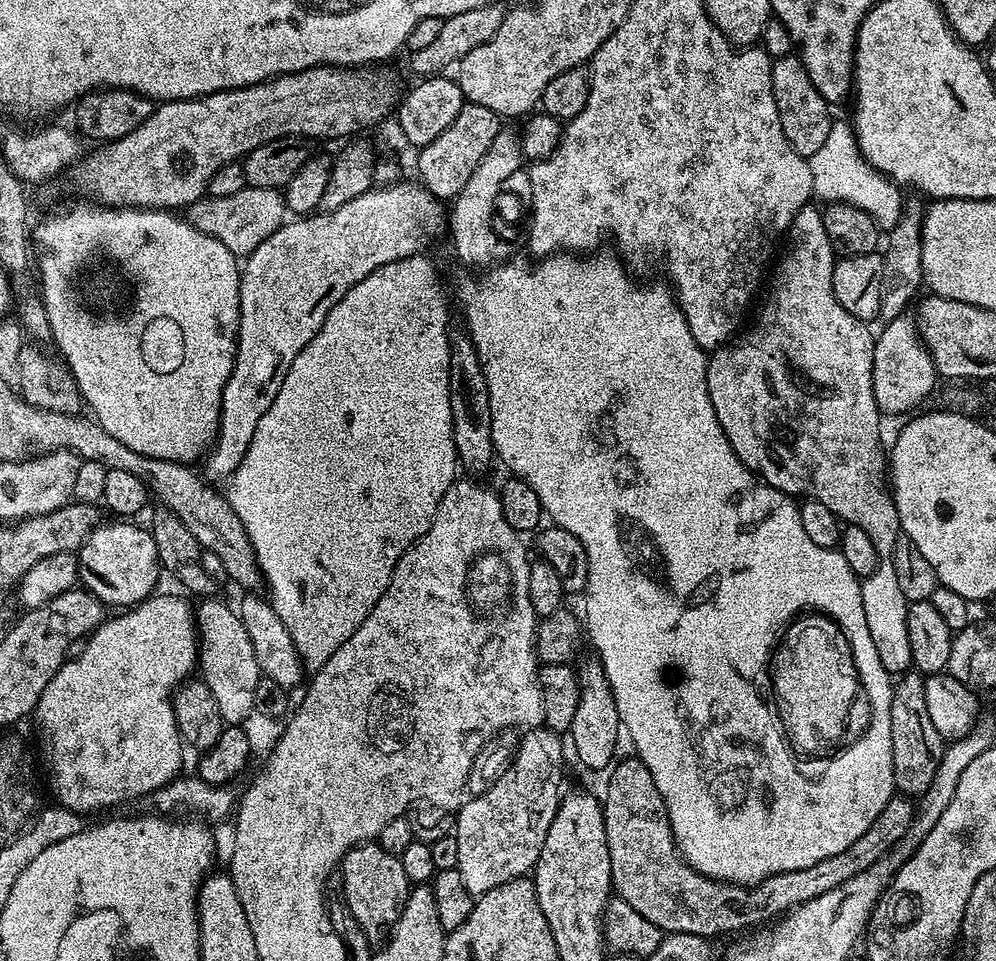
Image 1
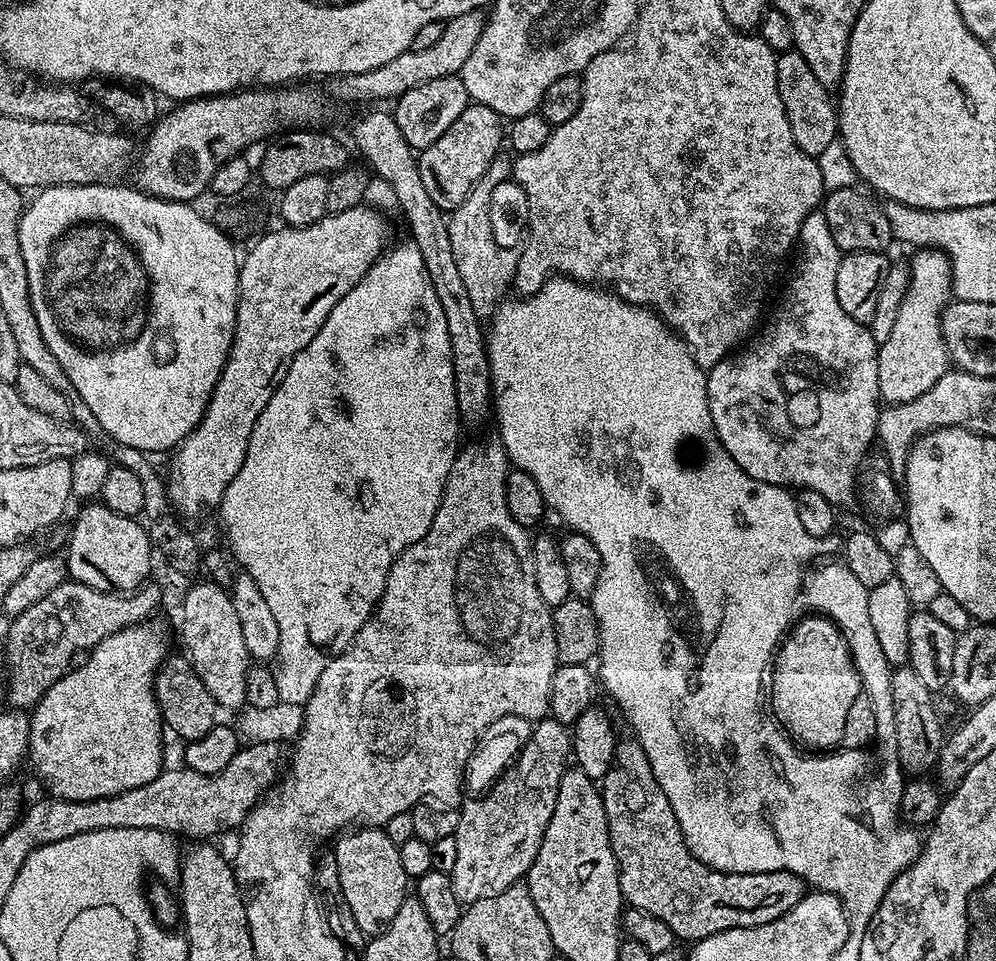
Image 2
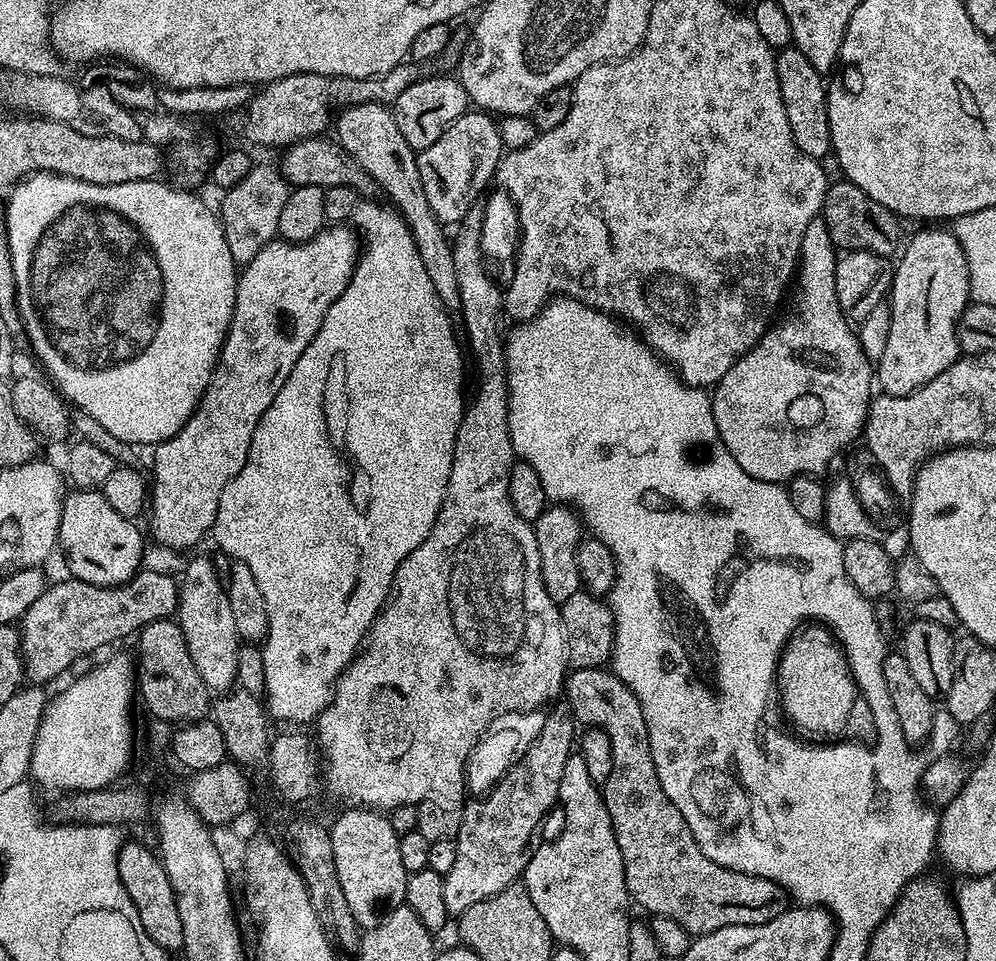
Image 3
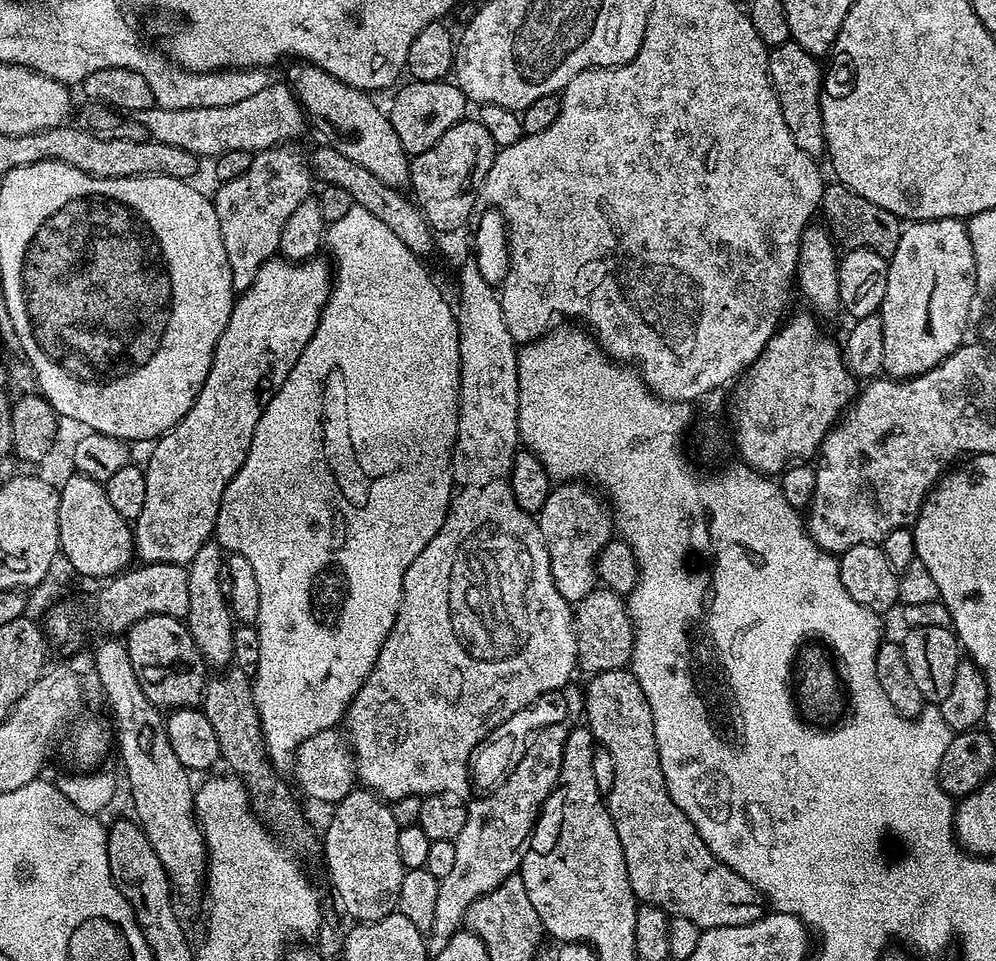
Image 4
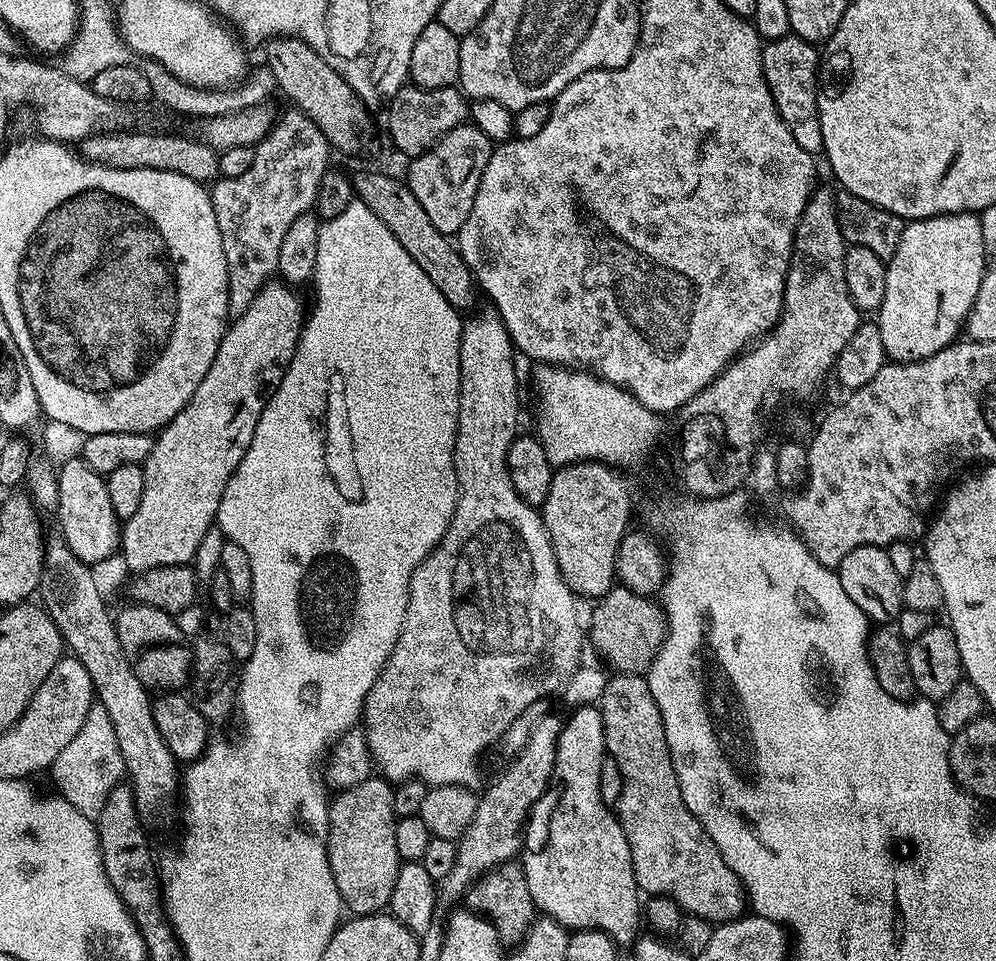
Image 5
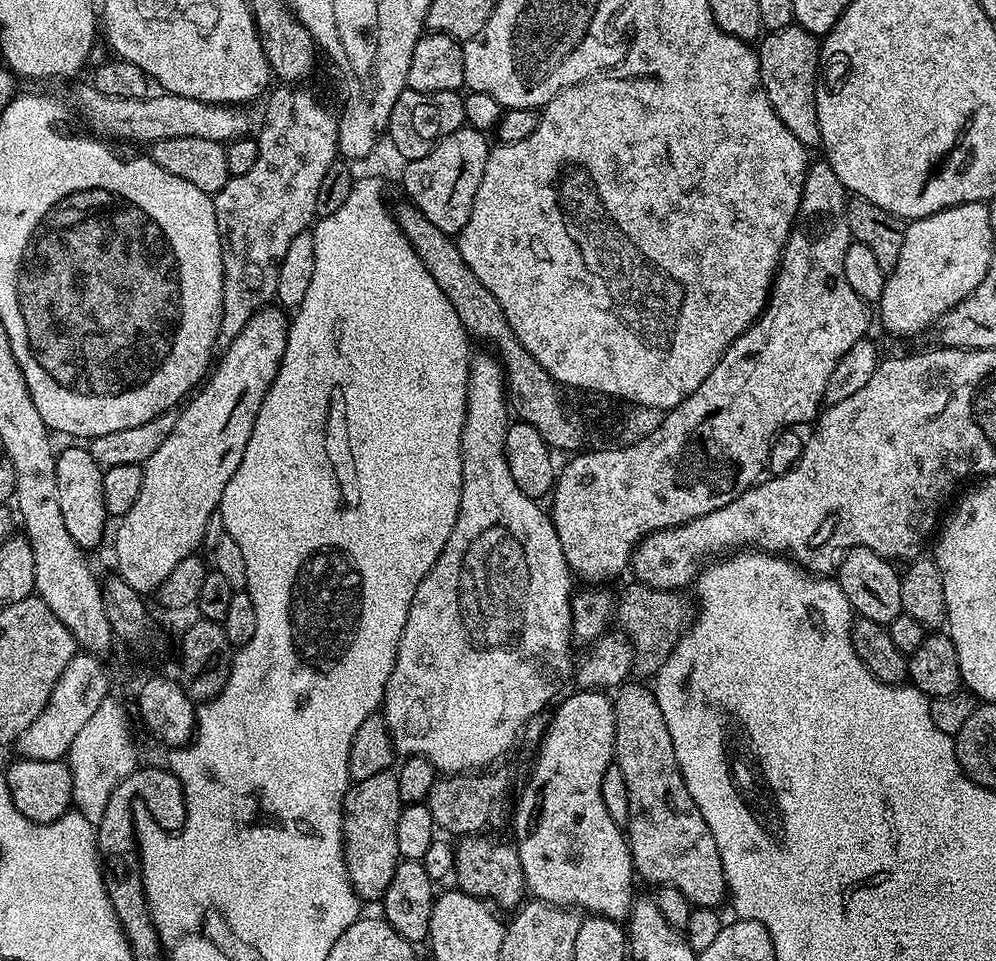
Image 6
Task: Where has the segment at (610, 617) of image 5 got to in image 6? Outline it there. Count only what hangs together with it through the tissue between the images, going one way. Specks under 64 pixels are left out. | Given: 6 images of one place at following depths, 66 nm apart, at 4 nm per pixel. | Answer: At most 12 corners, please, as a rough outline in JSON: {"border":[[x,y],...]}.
{"border":[[639,582],[614,604],[637,676],[655,677],[690,624],[681,593]]}

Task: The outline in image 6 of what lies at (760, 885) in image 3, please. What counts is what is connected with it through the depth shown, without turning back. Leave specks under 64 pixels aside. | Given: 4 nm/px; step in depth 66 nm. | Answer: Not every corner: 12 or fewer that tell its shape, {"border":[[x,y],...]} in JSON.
{"border":[[655,691],[614,696],[637,877],[693,906],[728,896]]}

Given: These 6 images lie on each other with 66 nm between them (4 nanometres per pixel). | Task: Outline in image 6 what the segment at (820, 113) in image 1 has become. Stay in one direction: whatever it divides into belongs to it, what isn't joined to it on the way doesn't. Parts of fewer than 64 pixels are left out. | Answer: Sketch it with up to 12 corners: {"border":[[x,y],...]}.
{"border":[[793,22],[756,57],[782,126],[820,144],[821,41]]}

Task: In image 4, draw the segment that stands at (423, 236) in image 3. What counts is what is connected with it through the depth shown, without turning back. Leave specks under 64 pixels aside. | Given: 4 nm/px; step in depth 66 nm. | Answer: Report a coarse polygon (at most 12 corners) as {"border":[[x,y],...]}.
{"border":[[307,62],[286,83],[350,162],[407,189],[410,157],[369,93]]}

